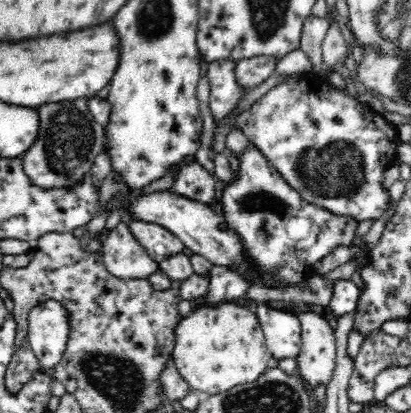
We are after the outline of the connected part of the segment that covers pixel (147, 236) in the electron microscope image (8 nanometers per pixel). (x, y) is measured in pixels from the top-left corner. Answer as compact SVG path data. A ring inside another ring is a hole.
M130 221L128 225L131 233L157 264L185 249L184 243L174 233L160 225L144 221Z

